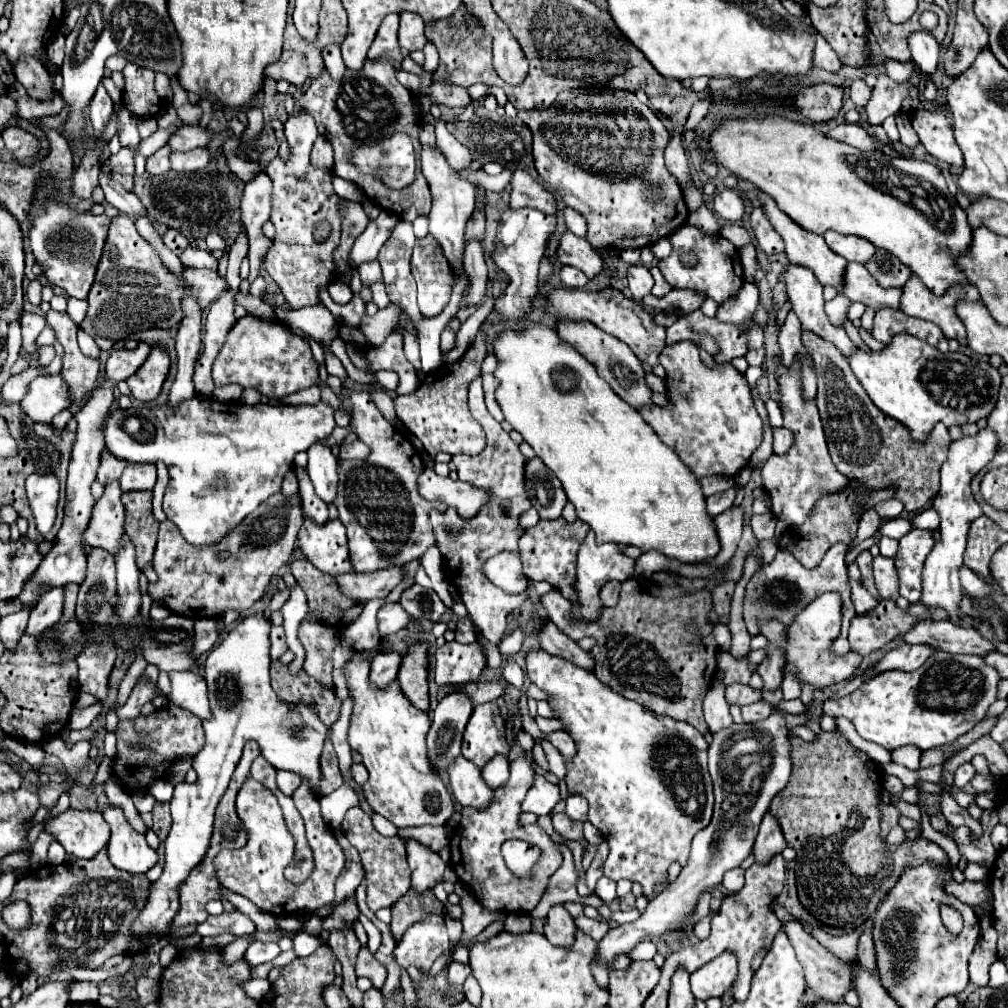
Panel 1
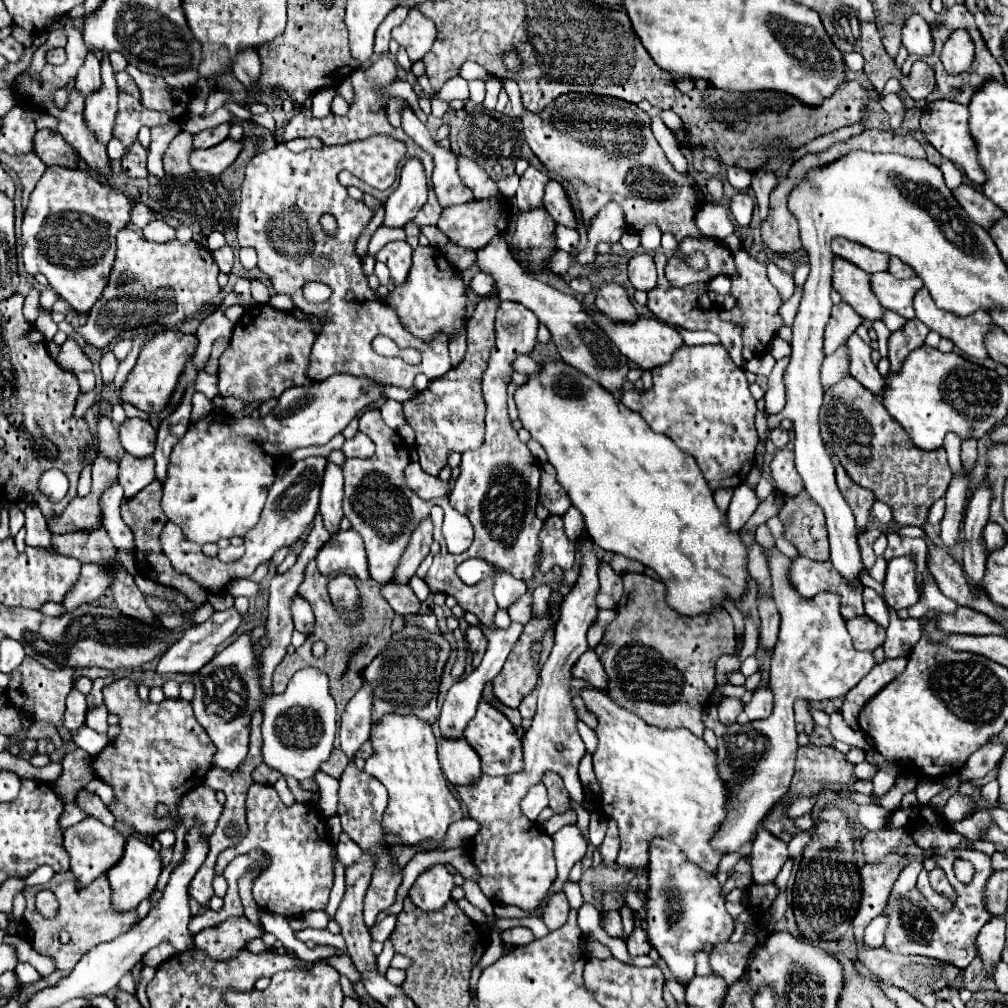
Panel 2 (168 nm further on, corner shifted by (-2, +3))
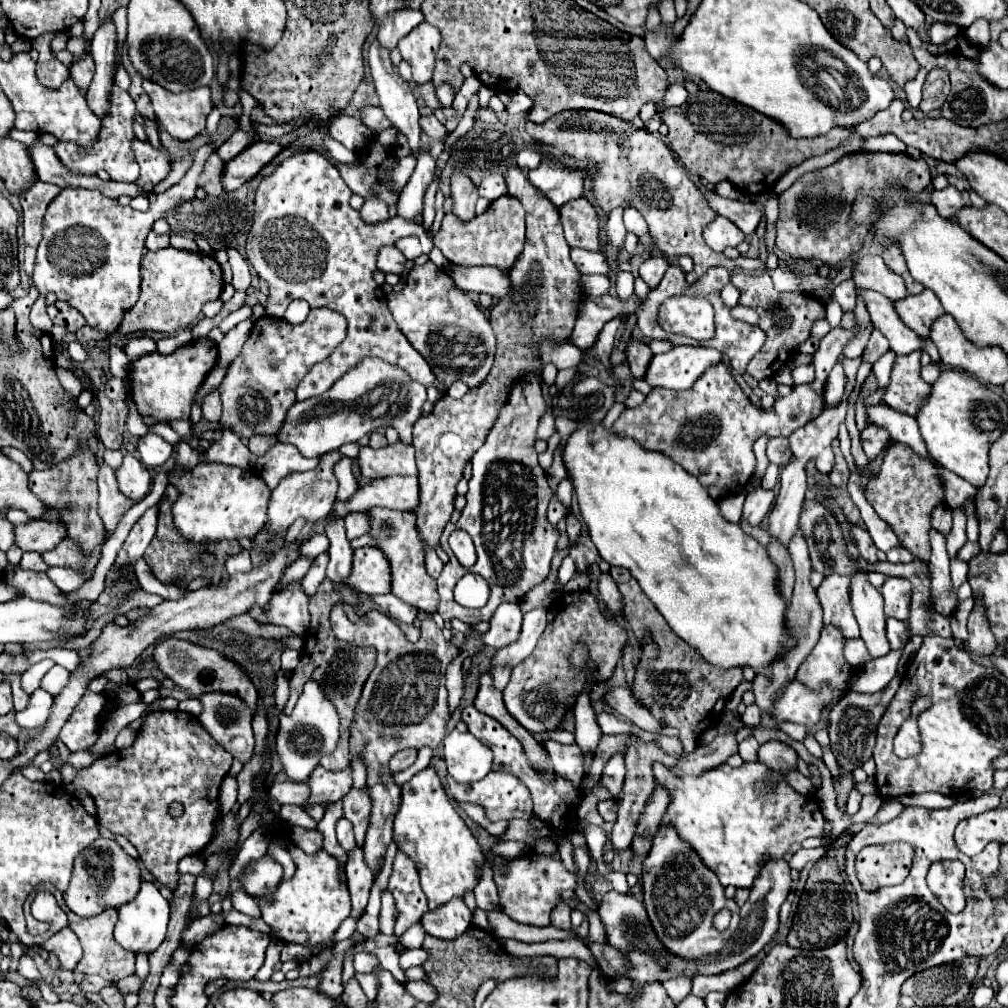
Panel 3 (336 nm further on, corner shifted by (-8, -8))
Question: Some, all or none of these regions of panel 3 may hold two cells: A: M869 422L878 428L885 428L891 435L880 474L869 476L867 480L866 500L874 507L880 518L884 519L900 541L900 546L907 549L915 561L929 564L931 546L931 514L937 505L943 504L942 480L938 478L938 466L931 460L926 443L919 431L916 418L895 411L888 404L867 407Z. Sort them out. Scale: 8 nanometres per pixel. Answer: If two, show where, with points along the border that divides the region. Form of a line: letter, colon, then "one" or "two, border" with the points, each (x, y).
A: two, border (891, 442), (905, 445), (917, 455), (930, 459)

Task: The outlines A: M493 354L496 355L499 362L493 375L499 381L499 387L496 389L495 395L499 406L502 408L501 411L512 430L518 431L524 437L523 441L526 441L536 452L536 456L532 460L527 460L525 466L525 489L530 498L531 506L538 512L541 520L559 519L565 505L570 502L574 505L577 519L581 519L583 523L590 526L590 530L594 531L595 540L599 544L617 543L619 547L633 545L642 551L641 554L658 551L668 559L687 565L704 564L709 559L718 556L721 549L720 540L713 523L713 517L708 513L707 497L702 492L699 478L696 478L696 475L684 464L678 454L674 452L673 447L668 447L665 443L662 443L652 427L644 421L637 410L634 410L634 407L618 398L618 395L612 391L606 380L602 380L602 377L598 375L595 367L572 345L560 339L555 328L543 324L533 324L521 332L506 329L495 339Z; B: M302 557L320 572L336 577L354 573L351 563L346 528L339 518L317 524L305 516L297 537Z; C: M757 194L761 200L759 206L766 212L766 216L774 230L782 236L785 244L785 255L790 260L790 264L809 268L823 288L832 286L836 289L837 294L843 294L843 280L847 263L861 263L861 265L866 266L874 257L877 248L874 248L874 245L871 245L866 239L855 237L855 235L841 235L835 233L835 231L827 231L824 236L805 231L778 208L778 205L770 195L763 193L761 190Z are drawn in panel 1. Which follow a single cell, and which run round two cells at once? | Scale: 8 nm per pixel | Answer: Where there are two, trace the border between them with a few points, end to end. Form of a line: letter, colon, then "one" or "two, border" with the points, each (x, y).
A: two, border (536, 456), (557, 478), (568, 501)
B: one
C: two, border (824, 236), (826, 244), (835, 253), (840, 254), (848, 261)

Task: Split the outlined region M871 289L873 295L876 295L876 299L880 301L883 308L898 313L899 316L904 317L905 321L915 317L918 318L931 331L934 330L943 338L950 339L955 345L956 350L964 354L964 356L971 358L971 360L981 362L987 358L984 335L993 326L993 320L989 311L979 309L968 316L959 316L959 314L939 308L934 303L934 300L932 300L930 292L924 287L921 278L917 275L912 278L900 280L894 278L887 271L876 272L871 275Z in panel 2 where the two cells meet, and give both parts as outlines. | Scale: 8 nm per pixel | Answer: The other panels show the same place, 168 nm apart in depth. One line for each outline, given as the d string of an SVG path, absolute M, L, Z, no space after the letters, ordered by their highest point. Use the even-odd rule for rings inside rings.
M876 272L871 275L871 289L883 308L903 316L905 321L915 318L913 298L924 287L921 278L913 276L900 280L892 274Z
M922 287L920 291L916 292L913 298L913 308L915 317L918 320L922 321L931 331L934 330L943 338L950 339L958 352L978 362L987 358L987 350L984 346L984 335L993 326L993 320L989 311L979 309L968 316L959 316L959 314L955 314L954 312L943 310L934 303L926 287Z

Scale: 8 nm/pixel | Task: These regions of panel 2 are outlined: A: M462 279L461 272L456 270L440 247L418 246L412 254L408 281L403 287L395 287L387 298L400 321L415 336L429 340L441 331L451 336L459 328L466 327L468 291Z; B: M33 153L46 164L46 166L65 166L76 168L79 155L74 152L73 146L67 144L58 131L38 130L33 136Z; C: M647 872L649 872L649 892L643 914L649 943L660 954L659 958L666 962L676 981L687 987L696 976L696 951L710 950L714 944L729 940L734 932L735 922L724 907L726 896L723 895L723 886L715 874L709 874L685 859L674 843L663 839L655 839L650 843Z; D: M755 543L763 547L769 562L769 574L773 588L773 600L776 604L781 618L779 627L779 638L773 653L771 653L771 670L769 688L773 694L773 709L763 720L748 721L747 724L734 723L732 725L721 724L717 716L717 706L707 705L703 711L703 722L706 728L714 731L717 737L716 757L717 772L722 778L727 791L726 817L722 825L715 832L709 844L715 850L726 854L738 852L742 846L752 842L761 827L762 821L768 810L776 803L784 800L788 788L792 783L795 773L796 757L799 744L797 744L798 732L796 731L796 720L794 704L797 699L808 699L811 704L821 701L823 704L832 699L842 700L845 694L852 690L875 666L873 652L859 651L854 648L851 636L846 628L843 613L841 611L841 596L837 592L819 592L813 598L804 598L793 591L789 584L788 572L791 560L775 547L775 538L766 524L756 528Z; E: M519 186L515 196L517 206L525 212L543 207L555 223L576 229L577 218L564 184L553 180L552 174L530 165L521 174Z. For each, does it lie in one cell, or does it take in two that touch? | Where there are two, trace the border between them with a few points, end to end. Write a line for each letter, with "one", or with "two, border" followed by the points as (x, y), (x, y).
A: one
B: one
C: one
D: one
E: two, border (551, 179), (544, 185), (543, 206)

